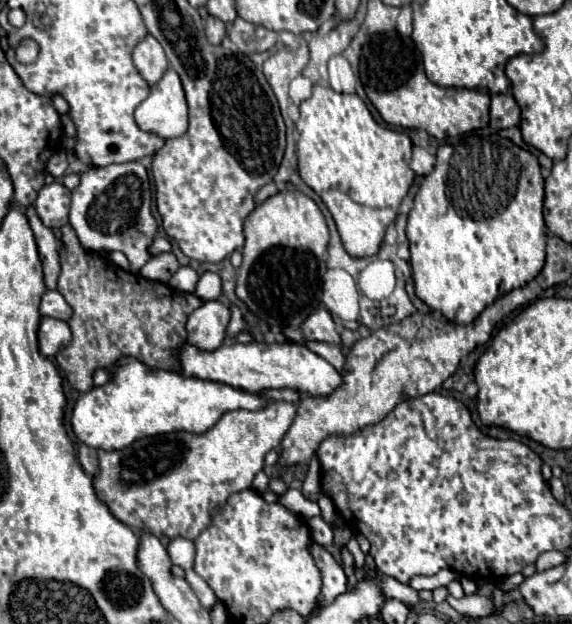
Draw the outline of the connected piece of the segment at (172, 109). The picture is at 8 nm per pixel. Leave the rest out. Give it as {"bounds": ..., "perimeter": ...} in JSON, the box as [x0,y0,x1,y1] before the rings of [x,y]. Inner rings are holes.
{"bounds":[136,68,188,140],"perimeter":[[[170,68],[150,96],[136,108],[136,124],[140,130],[156,134],[164,140],[182,136],[188,130],[188,106],[178,74]]]}

